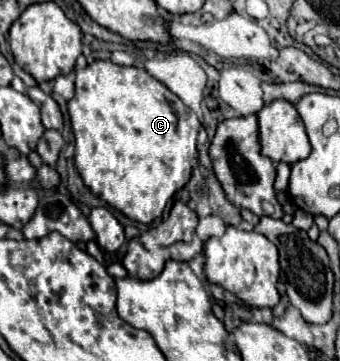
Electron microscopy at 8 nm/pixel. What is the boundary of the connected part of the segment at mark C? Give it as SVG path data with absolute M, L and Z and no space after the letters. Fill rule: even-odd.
M96 60L76 72L76 94L68 102L68 114L74 130L74 164L90 192L130 220L150 224L162 216L166 202L190 180L192 164L198 156L198 116L146 70L118 66L110 60Z

